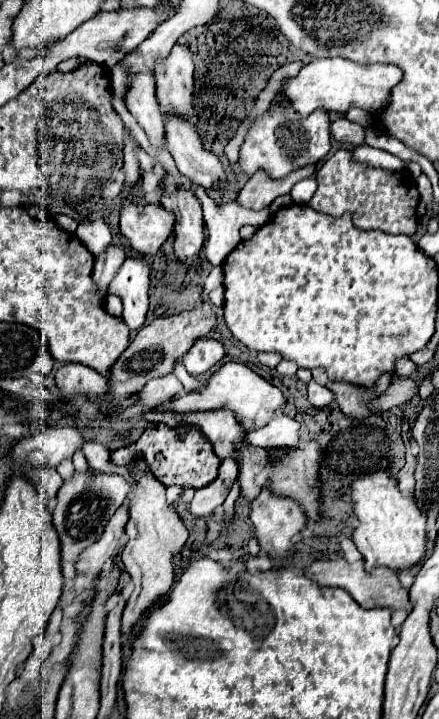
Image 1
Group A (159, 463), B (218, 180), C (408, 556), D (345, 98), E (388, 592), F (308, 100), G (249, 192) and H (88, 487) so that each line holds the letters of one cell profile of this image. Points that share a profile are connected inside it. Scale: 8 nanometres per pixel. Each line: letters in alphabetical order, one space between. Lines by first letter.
A
B
C
D F
E
G
H

